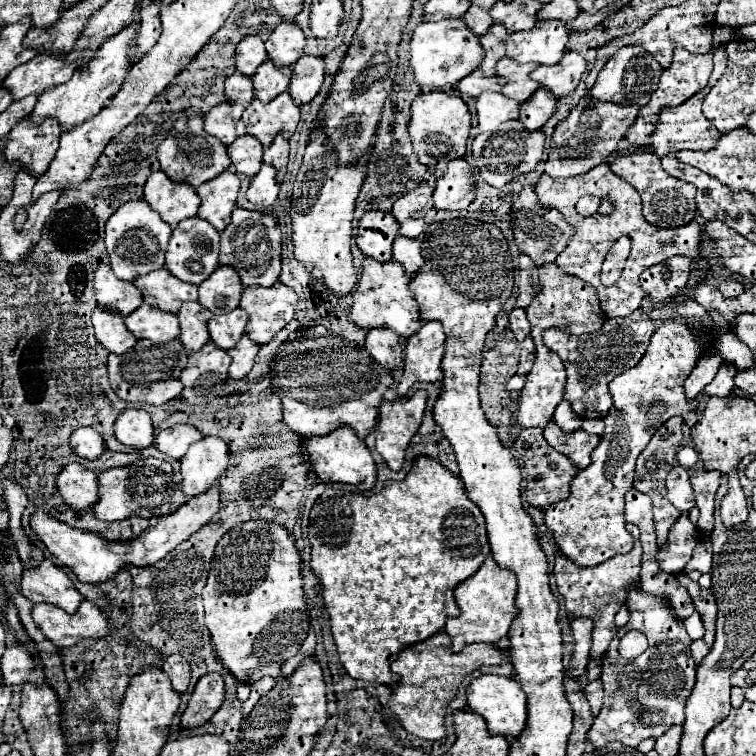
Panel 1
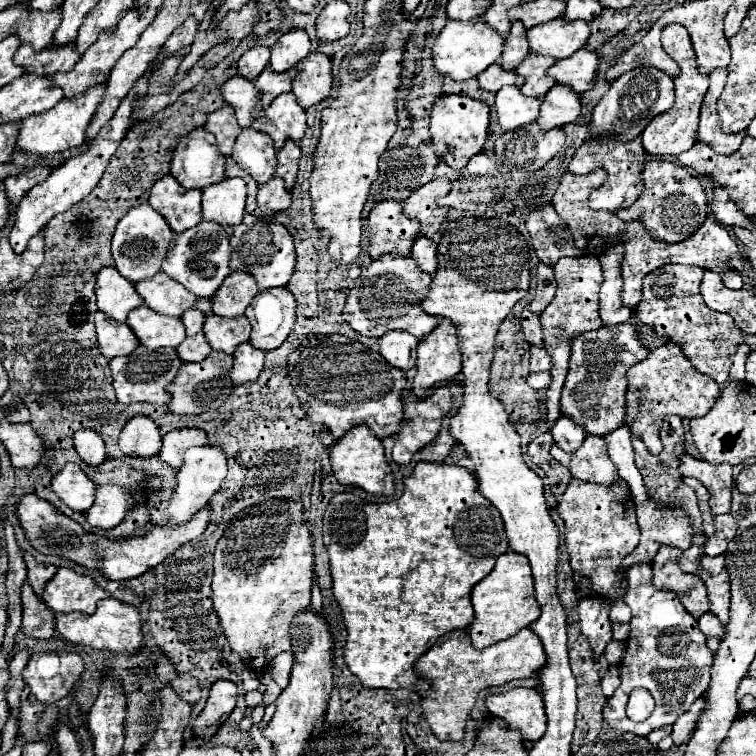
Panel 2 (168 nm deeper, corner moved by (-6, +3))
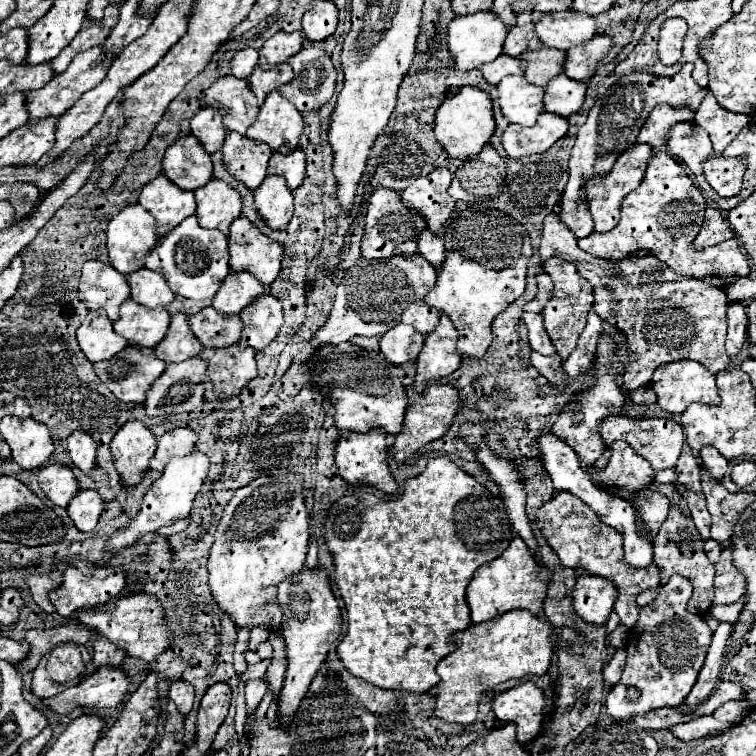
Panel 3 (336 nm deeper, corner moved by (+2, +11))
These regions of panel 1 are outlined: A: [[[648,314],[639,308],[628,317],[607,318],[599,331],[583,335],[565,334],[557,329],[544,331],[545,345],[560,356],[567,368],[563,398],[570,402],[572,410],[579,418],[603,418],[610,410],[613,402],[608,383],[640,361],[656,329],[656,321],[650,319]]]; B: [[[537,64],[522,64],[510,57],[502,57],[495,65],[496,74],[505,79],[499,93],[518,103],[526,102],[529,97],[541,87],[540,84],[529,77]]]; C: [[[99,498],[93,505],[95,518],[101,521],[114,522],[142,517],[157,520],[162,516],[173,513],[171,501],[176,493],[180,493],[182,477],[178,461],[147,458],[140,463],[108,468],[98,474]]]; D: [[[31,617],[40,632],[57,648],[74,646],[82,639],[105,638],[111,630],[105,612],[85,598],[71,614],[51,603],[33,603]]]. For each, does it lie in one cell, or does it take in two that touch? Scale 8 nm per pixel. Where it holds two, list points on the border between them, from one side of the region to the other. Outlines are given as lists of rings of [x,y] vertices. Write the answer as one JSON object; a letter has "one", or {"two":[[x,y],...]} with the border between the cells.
{"A":"one","B":"one","C":"one","D":"one"}

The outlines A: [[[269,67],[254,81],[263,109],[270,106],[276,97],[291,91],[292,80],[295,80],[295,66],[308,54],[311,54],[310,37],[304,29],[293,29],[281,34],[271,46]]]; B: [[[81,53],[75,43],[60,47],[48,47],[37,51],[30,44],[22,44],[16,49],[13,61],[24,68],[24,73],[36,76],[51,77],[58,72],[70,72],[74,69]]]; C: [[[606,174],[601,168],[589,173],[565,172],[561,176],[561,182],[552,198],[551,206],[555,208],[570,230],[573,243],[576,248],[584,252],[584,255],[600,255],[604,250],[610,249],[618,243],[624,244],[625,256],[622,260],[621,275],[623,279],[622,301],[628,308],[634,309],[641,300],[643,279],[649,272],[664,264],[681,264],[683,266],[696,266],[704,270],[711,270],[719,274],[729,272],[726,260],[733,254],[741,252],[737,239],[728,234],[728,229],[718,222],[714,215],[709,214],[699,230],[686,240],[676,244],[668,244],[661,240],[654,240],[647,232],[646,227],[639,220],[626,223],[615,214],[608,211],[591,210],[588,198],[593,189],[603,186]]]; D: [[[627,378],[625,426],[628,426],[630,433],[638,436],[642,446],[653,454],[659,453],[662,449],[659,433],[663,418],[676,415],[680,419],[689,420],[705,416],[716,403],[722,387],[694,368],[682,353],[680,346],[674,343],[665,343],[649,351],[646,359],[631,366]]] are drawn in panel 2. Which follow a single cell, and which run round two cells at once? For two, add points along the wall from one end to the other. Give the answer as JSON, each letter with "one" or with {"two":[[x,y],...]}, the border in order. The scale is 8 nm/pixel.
{"A":{"two":[[269,66],[277,72],[294,68]]},"B":"one","C":"one","D":"one"}

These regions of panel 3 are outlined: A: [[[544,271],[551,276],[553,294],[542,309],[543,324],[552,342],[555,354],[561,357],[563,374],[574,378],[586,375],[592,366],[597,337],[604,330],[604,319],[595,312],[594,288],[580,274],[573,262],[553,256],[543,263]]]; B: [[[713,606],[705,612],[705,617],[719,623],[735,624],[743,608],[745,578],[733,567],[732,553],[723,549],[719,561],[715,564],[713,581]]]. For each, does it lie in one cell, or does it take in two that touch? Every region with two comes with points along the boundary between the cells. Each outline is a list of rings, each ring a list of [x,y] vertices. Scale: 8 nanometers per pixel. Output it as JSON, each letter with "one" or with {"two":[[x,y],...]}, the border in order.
{"A":{"two":[[593,305],[587,312],[586,322],[578,336],[576,346],[564,361]]},"B":{"two":[[742,599],[727,604],[713,605]]}}

